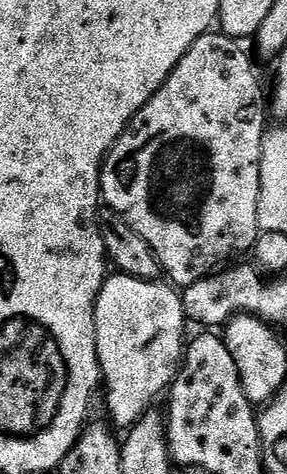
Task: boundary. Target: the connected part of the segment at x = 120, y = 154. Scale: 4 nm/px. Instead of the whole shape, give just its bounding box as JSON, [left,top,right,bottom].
[102,31,268,287]

